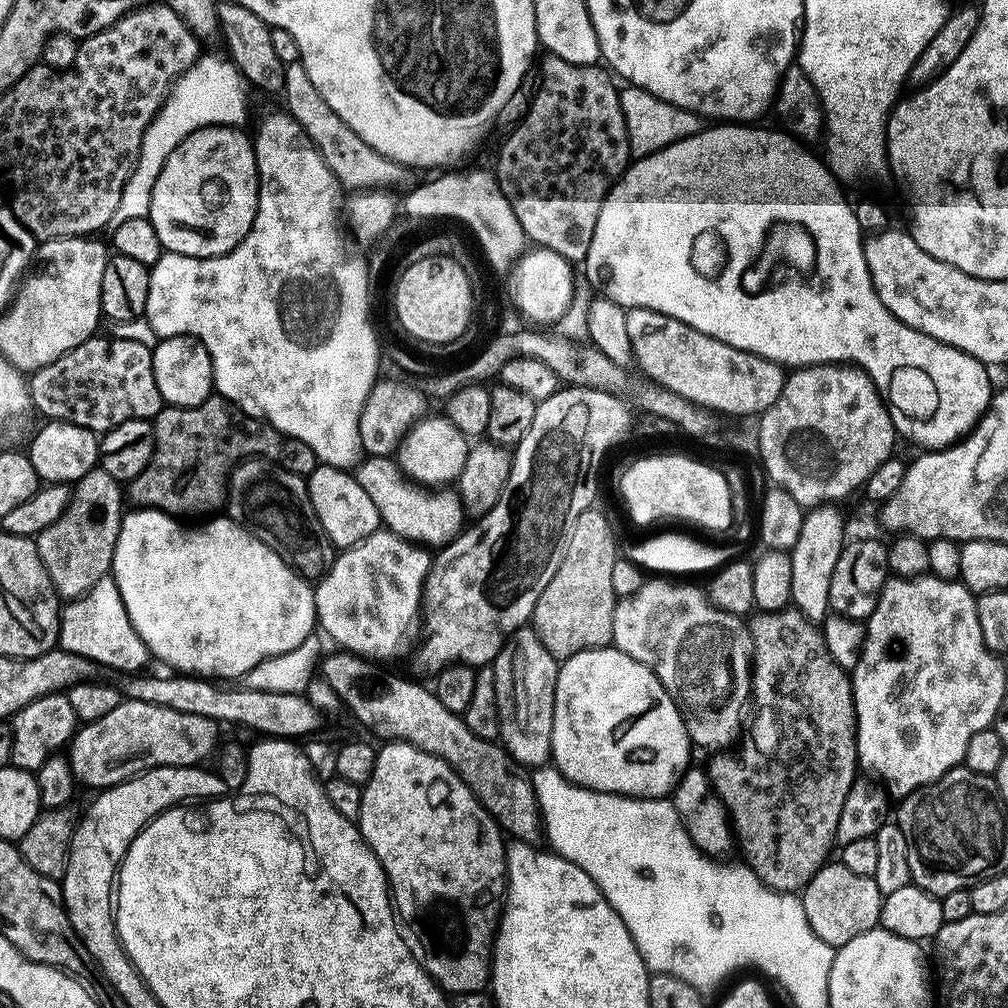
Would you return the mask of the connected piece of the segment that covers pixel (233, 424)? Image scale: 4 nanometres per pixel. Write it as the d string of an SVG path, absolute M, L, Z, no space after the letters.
M219 394L208 396L198 406L161 408L152 433L156 441L150 462L127 485L126 496L137 509L156 508L177 518L204 518L219 513L216 511L221 511L228 499L232 469L249 458L263 458L305 478L318 467L314 450L306 442L246 414Z

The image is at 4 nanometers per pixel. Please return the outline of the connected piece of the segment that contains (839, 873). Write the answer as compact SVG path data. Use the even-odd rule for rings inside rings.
M829 862L803 888L802 903L810 930L814 930L822 942L835 950L880 924L880 907L884 905L884 897L871 876L853 874L846 870L844 864Z

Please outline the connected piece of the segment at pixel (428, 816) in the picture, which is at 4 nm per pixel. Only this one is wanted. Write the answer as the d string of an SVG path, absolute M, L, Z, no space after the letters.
M388 742L383 747L376 753L370 782L363 785L360 835L385 870L399 919L405 922L411 916L425 916L436 927L441 952L426 964L433 980L448 994L485 991L490 984L492 949L506 900L505 833L445 760L403 742Z

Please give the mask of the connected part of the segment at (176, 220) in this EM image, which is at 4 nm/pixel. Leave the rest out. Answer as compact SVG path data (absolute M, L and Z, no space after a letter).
M211 124L208 128L199 128L197 132L191 132L174 149L170 154L170 158L166 158L166 162L154 182L152 201L150 202L150 210L147 215L148 219L152 221L154 230L158 230L158 242L164 252L177 252L187 256L221 256L229 252L234 246L238 246L238 242L242 242L242 238L250 230L250 226L256 217L256 207L260 197L260 175L256 173L256 149L253 141L250 139L249 133L247 136L246 133L240 131L244 130L227 124Z

